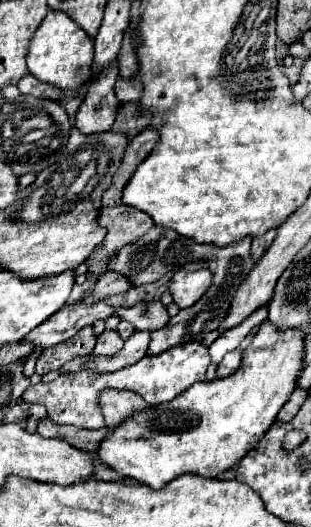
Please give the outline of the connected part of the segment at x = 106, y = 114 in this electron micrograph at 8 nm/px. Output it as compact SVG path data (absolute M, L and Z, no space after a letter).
M113 62L89 88L85 100L77 110L77 130L81 134L101 134L109 132L115 120L119 100L115 96L115 82L117 82L117 62Z

